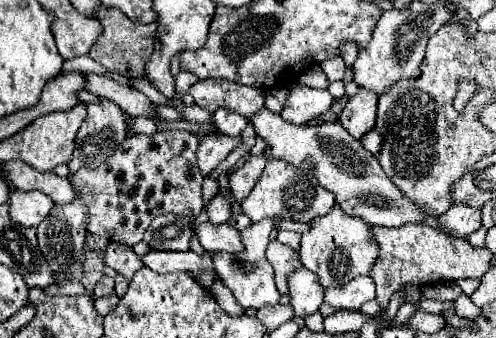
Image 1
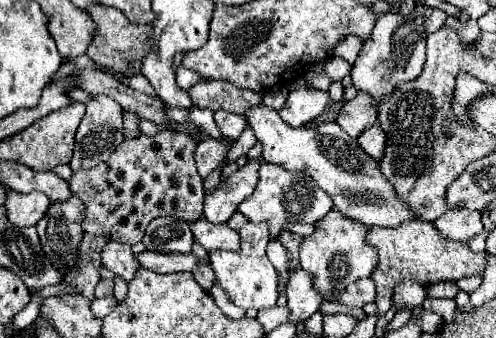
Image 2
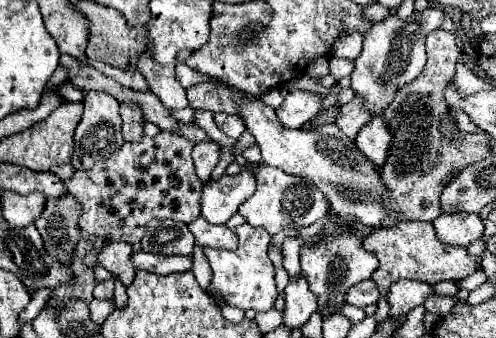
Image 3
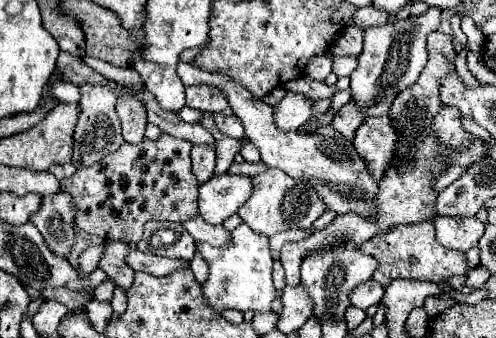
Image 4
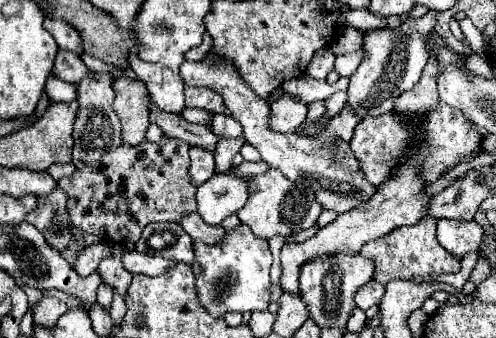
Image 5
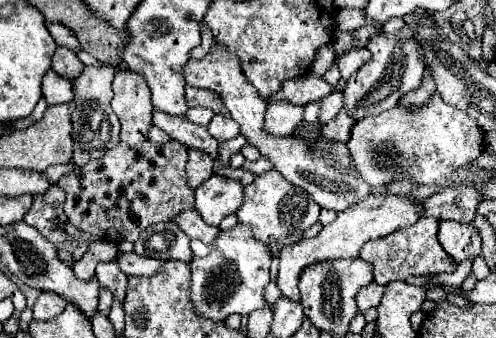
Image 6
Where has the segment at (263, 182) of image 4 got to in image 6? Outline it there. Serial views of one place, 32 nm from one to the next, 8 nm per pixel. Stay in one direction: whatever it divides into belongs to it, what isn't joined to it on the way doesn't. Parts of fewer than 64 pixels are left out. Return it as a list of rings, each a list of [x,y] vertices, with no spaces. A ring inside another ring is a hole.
[[[276,170],[256,176],[254,182],[248,184],[244,190],[246,190],[244,204],[236,212],[236,216],[240,222],[244,222],[252,228],[256,240],[262,240],[266,244],[270,240],[278,240],[280,246],[286,246],[286,244],[298,242],[298,238],[302,236],[300,232],[304,232],[306,228],[310,228],[312,224],[318,222],[318,214],[322,208],[312,200],[310,194],[306,194],[304,190],[300,190],[292,182],[288,182]]]

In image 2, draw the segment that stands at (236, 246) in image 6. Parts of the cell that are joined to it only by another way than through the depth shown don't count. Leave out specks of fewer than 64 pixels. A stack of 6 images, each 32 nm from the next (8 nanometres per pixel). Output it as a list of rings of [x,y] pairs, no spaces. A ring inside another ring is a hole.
[[[248,222],[238,232],[240,232],[240,242],[242,242],[238,252],[226,252],[226,250],[208,252],[212,270],[216,274],[216,284],[220,284],[228,292],[232,302],[244,310],[270,308],[278,300],[278,290],[276,290],[276,270],[266,258],[266,244],[270,240],[268,222],[262,222],[262,224]]]

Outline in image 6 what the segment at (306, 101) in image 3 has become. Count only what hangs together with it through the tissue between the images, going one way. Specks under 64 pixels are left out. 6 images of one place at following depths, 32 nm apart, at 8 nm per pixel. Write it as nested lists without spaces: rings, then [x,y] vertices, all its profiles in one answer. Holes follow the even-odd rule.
[[[272,100],[266,112],[266,130],[276,136],[288,136],[298,124],[302,124],[304,106],[288,100]]]

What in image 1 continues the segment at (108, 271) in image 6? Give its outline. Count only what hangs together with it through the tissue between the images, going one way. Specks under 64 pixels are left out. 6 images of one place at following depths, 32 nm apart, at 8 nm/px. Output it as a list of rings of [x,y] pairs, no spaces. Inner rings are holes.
[[[110,242],[108,250],[106,250],[106,266],[112,266],[118,274],[122,274],[124,278],[130,280],[136,270],[144,268],[144,262],[130,246]]]

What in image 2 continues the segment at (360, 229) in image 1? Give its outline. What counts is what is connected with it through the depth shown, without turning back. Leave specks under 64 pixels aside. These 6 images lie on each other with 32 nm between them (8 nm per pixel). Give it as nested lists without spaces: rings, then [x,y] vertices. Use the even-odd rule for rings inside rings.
[[[332,208],[322,220],[314,224],[314,234],[302,238],[300,266],[314,276],[316,290],[324,298],[332,290],[344,290],[350,282],[370,276],[372,270],[376,268],[378,252],[374,246],[366,244],[366,234],[368,234],[368,226]]]

